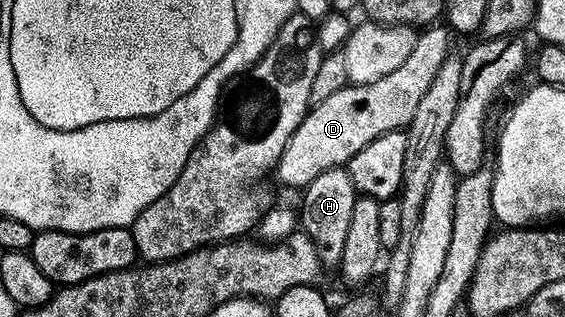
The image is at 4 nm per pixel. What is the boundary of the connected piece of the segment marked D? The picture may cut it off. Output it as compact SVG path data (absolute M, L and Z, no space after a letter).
M435 25L425 28L417 36L409 58L402 63L402 67L390 71L390 75L382 75L382 79L365 85L348 83L322 102L313 104L294 135L290 135L280 162L276 164L274 177L292 189L303 190L327 169L347 166L351 157L362 151L368 143L373 143L374 139L407 127L428 85L449 54L449 30L443 27Z

